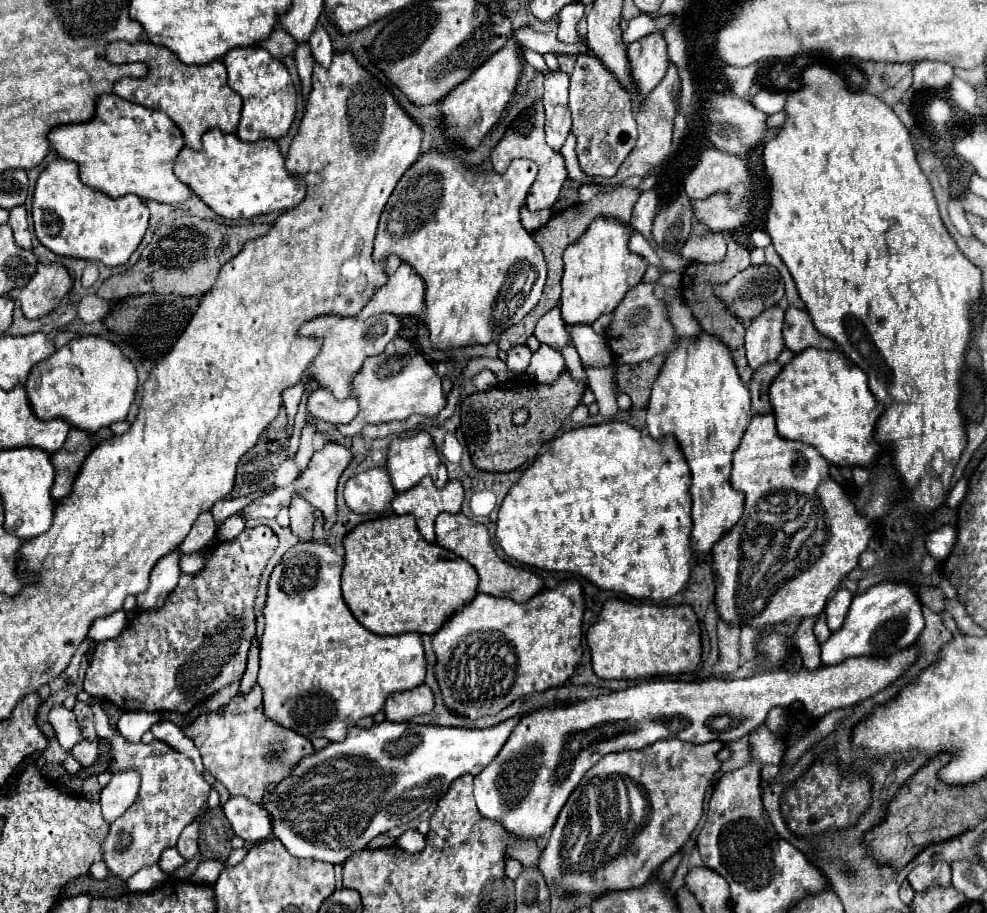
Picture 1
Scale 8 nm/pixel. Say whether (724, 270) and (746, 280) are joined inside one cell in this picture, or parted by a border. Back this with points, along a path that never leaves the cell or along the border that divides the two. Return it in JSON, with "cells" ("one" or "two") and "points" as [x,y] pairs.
{"cells":"two","points":[[746,325],[740,319],[737,319],[737,316],[729,313],[726,305],[715,297],[714,290],[719,285],[730,281],[741,271],[752,266]]}

